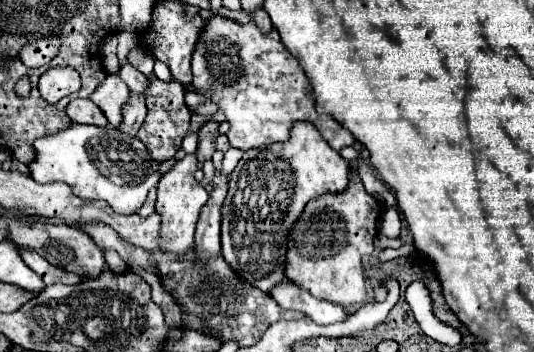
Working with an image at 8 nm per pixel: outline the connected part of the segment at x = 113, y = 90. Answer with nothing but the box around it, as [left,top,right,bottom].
[90,75,130,127]

